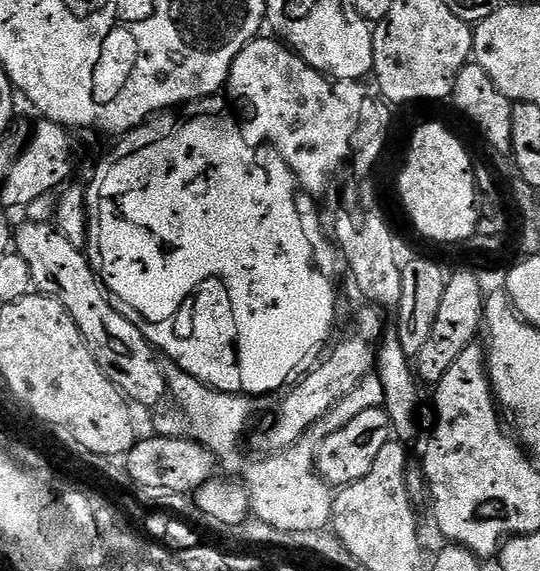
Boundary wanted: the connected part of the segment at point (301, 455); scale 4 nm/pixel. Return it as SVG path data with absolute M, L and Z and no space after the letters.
M376 374L366 376L324 419L315 424L301 440L286 448L283 452L263 455L254 458L246 468L245 487L250 497L250 512L260 523L266 523L278 531L287 534L300 532L321 533L321 528L329 529L334 515L334 497L331 485L316 474L316 457L318 445L326 436L331 436L336 430L348 426L356 414L364 410L383 407L385 402L384 388Z

